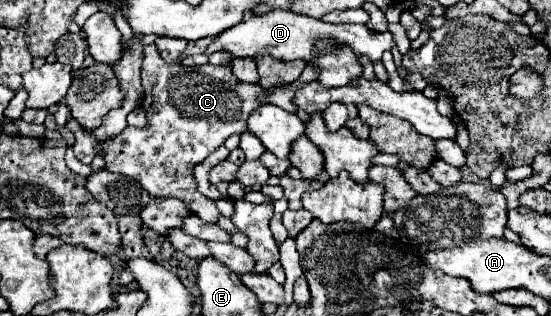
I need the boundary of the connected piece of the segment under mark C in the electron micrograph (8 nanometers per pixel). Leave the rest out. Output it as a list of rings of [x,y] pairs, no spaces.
[[[155,44],[145,46],[145,58],[141,66],[141,84],[143,84],[143,100],[141,106],[147,114],[147,128],[125,128],[119,136],[113,138],[113,142],[105,148],[105,162],[111,172],[125,174],[133,180],[137,180],[151,196],[161,196],[161,198],[179,198],[185,202],[185,206],[199,216],[205,222],[215,222],[217,220],[217,208],[213,200],[207,200],[203,194],[197,192],[197,184],[193,178],[191,168],[203,160],[207,154],[217,150],[231,134],[241,134],[247,130],[247,116],[259,108],[263,102],[261,98],[273,94],[277,88],[287,88],[283,86],[273,86],[273,88],[263,88],[259,84],[245,84],[239,82],[233,76],[231,64],[227,66],[213,66],[213,64],[203,64],[195,68],[183,68],[179,62],[165,62],[157,50]]]

